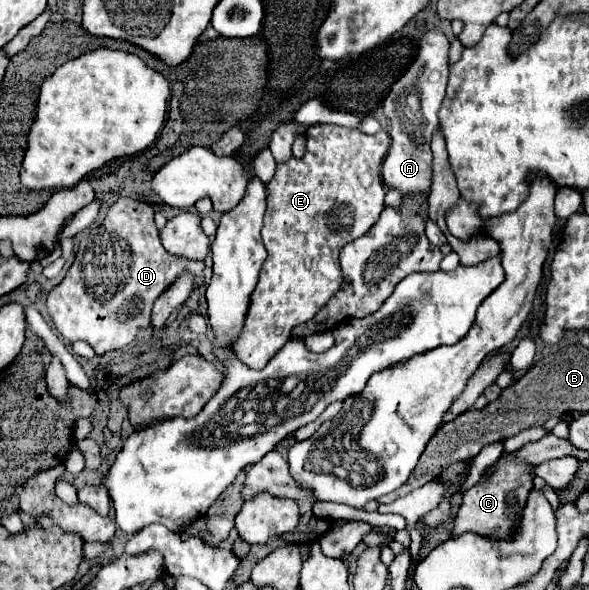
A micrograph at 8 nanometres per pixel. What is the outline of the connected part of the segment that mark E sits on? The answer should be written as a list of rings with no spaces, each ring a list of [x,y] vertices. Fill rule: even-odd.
[[[313,125],[305,133],[307,153],[303,159],[291,157],[277,163],[275,177],[267,183],[267,213],[265,227],[261,231],[267,249],[259,283],[251,293],[249,311],[245,323],[231,343],[231,351],[251,369],[261,369],[269,359],[289,341],[295,325],[307,323],[327,301],[339,291],[343,275],[339,267],[339,251],[349,241],[365,235],[385,209],[385,183],[381,179],[381,163],[391,145],[391,137],[385,131],[367,135],[361,131],[345,129],[339,125]]]

